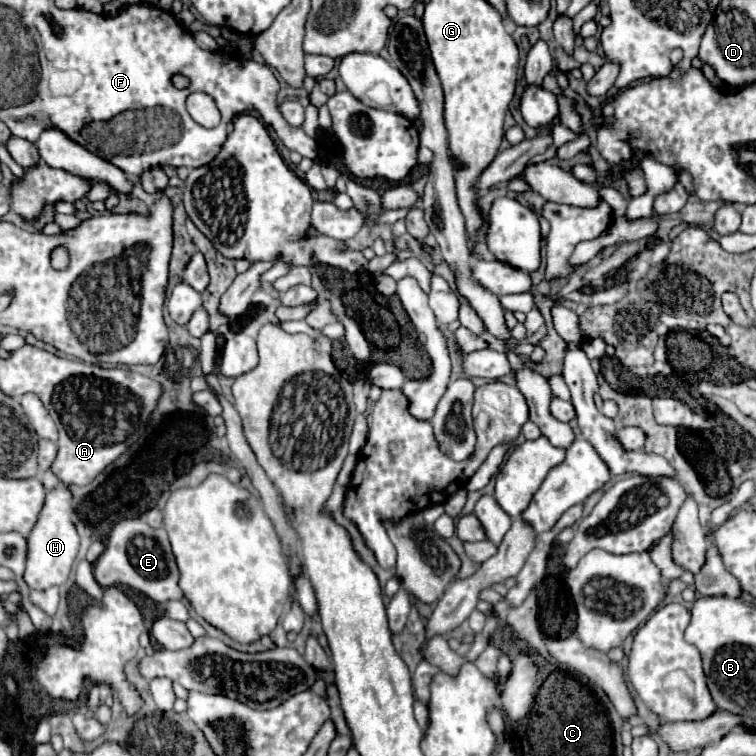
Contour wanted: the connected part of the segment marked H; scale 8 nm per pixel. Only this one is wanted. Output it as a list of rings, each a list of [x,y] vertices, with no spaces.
[[[58,484],[56,488],[48,490],[46,494],[46,504],[40,512],[40,518],[34,526],[34,530],[28,534],[30,542],[30,558],[26,560],[26,584],[34,590],[46,590],[50,586],[60,586],[66,582],[70,568],[76,560],[78,546],[80,546],[80,536],[76,532],[76,508],[74,508],[74,496],[68,488],[68,484]]]

